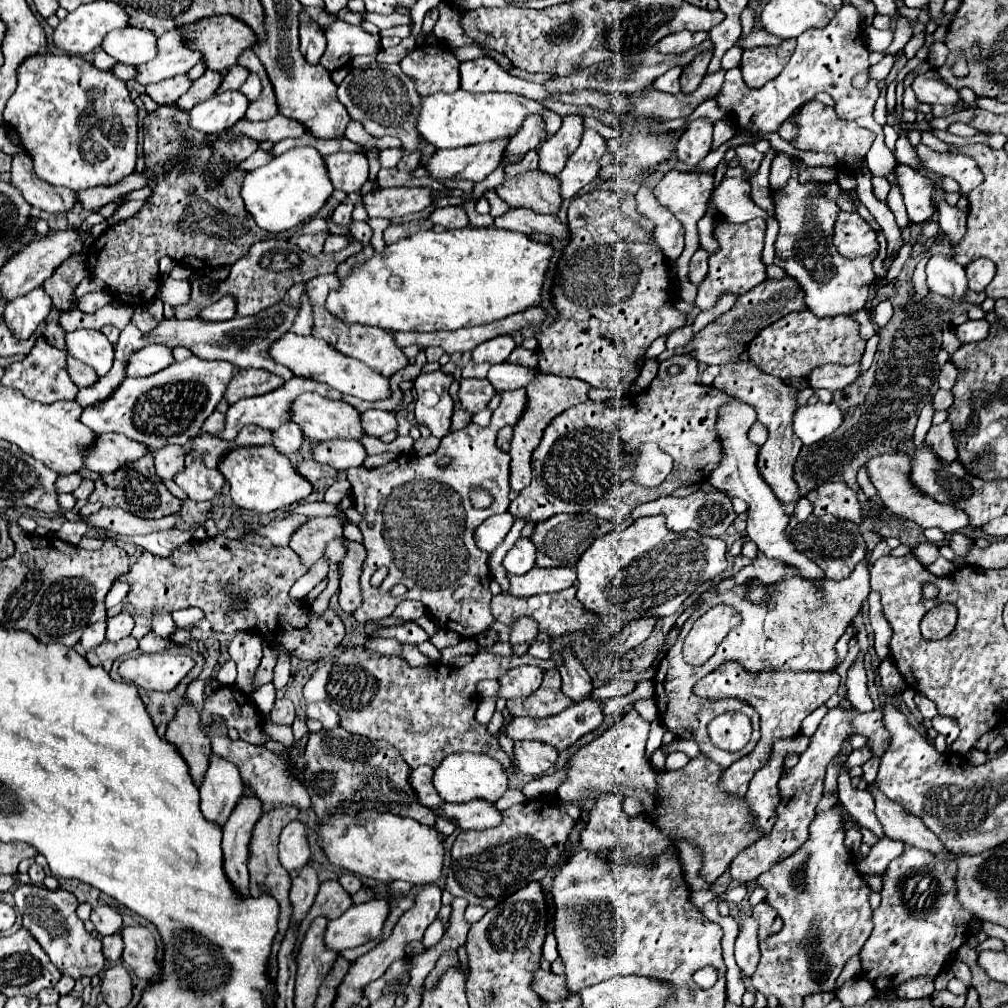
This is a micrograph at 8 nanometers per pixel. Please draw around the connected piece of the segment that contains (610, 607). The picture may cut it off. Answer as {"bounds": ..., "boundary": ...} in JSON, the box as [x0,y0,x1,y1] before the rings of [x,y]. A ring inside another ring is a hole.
{"bounds":[577,515,727,623],"boundary":[[[663,515],[641,517],[625,531],[607,533],[581,555],[577,561],[577,599],[597,615],[615,615],[617,619],[629,623],[639,617],[667,617],[673,615],[681,603],[707,579],[713,579],[723,573],[727,567],[725,559],[727,547],[721,539],[697,535],[695,531],[673,533],[665,527]]]}

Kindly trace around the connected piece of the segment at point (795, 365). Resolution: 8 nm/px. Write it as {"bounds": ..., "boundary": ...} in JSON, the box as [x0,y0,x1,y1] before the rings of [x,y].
{"bounds":[747,311,865,379],"boundary":[[[799,311],[789,313],[783,319],[775,321],[767,329],[763,329],[749,345],[747,355],[749,359],[759,365],[763,371],[787,379],[787,377],[807,377],[811,369],[827,365],[827,363],[841,363],[851,365],[859,361],[865,353],[865,339],[859,335],[859,323],[853,321],[849,315],[835,315],[835,317],[817,317],[813,311]]]}

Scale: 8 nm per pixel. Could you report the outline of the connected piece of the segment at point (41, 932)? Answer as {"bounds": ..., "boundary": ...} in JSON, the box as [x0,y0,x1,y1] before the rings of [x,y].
{"bounds":[13,885,105,979],"boundary":[[[19,885],[13,891],[17,911],[23,917],[23,927],[35,937],[35,941],[43,947],[51,963],[61,971],[61,975],[69,975],[73,979],[95,977],[105,967],[105,957],[101,951],[101,941],[89,935],[83,927],[83,921],[77,917],[77,899],[73,893],[63,889],[47,889],[43,885]]]}

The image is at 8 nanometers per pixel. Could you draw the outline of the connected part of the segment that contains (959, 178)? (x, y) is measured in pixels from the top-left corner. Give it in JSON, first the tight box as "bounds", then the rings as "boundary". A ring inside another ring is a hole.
{"bounds":[915,145,983,196],"boundary":[[[917,145],[915,149],[921,157],[923,169],[937,171],[945,177],[953,177],[961,185],[962,196],[966,196],[979,183],[983,183],[983,173],[979,171],[977,163],[971,157],[963,153],[951,153],[951,151],[937,153],[925,145]]]}

